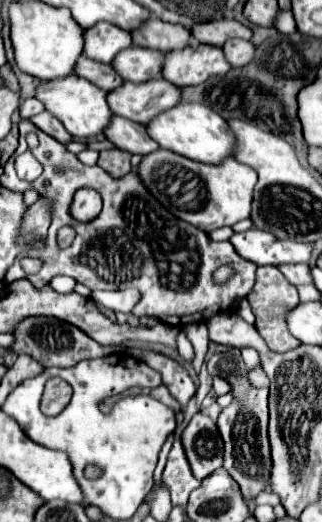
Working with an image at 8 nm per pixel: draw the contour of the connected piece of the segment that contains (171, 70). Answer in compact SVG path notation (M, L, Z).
M187 45L181 51L163 53L161 75L177 85L197 85L209 79L211 75L225 75L229 71L229 63L221 51L221 47L213 45Z

